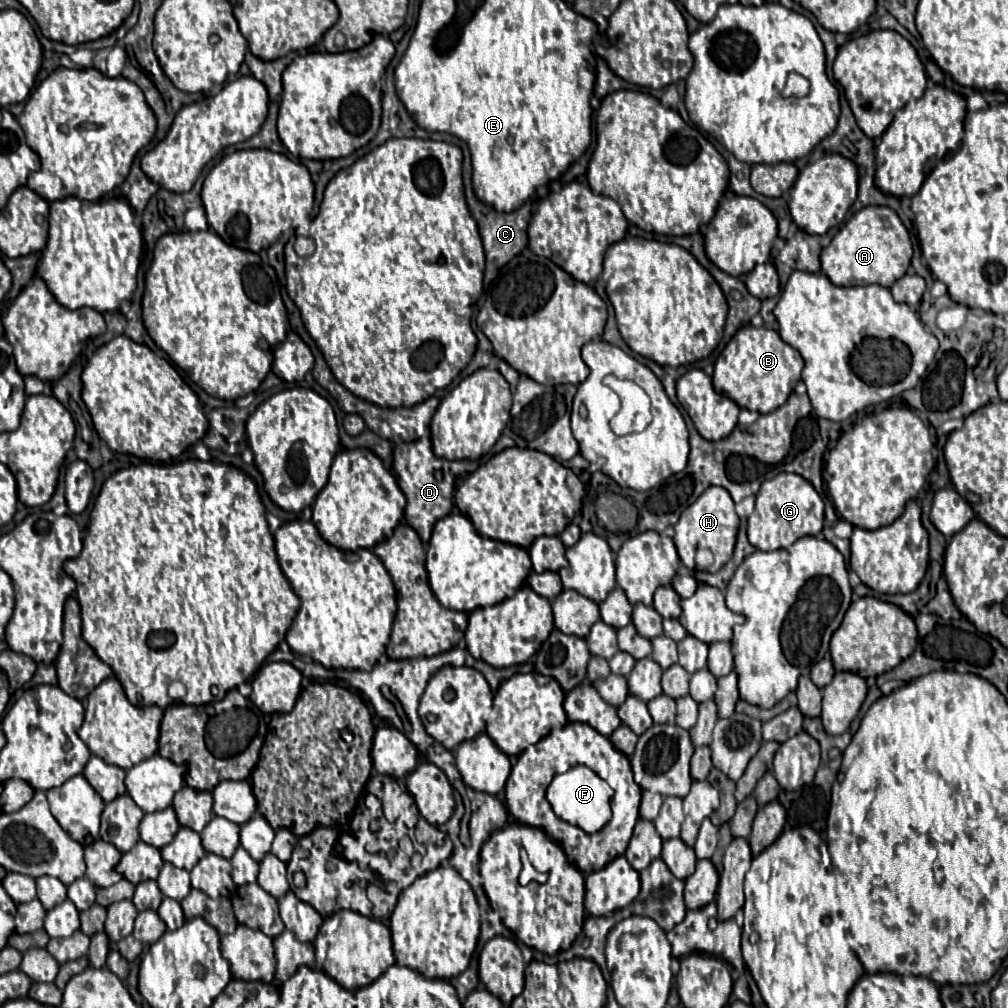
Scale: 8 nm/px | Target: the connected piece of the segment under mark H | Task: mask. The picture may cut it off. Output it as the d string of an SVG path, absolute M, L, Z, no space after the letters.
M710 486L694 504L690 504L682 514L680 520L674 526L674 544L678 550L678 556L682 564L688 570L694 570L694 554L698 548L708 548L714 554L714 564L708 568L708 572L718 572L730 558L732 558L736 544L736 532L738 532L738 514L735 503L730 494L720 486Z

